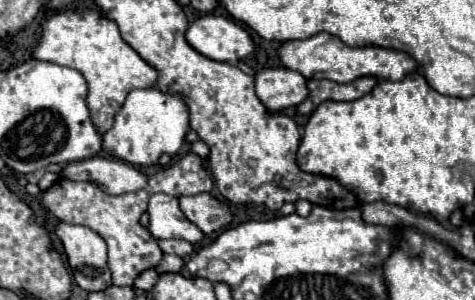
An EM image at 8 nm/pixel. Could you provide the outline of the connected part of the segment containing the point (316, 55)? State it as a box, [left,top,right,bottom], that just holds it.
[278,33,416,83]

